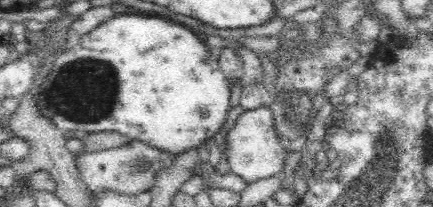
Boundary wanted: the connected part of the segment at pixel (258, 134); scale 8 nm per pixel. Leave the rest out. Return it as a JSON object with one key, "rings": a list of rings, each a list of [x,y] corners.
{"rings":[[[266,107],[243,111],[232,128],[225,132],[223,138],[222,154],[225,155],[231,173],[243,177],[248,183],[257,182],[262,178],[282,172],[285,144],[277,140],[272,114]]]}

